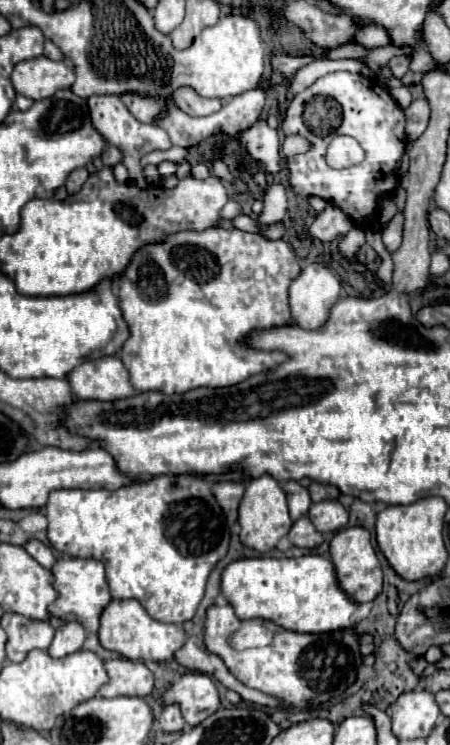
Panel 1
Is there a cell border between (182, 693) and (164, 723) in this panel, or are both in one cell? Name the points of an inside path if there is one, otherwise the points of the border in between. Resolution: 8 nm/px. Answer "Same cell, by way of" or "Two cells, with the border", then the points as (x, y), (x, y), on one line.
Two cells, with the border (163, 703), (170, 704), (170, 702), (177, 702), (179, 704), (181, 713), (185, 718), (186, 726), (188, 728)

